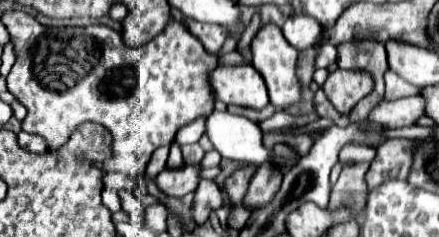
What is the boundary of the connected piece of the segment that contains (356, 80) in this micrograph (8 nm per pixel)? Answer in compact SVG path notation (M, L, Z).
M337 69L327 77L323 91L339 113L349 113L359 99L371 93L373 85L373 77L367 71Z

